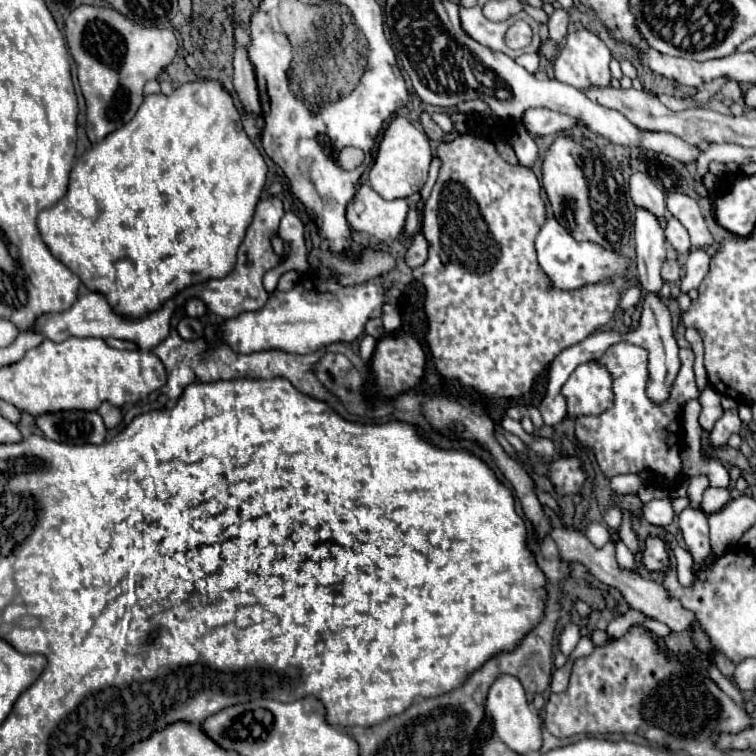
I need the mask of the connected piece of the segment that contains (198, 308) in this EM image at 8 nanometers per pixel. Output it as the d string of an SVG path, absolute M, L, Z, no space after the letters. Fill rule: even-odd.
M192 298L192 300L188 300L188 304L186 304L186 314L192 316L192 318L204 318L204 314L206 314L206 304L204 304L200 298Z

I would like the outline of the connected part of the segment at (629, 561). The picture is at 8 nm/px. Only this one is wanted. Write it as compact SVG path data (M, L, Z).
M616 540L616 560L622 568L630 568L630 570L636 570L636 562L634 562L634 556L632 552L626 548L626 544L622 540Z

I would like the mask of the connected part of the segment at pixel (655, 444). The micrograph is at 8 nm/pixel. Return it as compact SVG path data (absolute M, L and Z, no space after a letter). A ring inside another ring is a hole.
M620 342L610 346L604 356L598 360L606 370L610 370L612 382L612 394L614 402L608 410L604 410L598 416L582 416L576 418L576 438L590 446L596 454L596 462L600 470L612 478L616 474L638 474L642 470L654 472L654 478L664 484L672 486L680 476L680 450L684 448L682 438L682 406L690 398L698 398L698 388L694 384L694 352L690 348L680 350L680 372L674 382L674 390L670 394L670 400L662 406L654 406L646 396L646 384L648 384L648 354L644 348Z

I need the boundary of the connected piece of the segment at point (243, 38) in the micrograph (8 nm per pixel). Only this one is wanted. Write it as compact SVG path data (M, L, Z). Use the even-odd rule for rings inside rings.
M236 24L236 52L234 52L234 90L242 104L242 110L258 116L260 114L260 100L258 100L258 88L256 88L256 76L254 68L246 56L246 44L250 42L246 30L242 30Z

